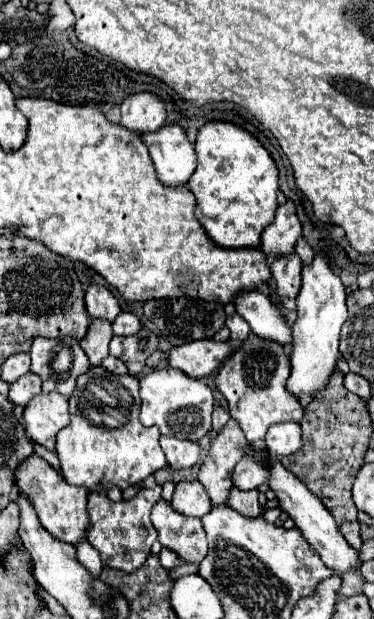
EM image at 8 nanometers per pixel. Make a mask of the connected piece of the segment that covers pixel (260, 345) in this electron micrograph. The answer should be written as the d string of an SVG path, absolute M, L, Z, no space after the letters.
M259 336L247 338L219 370L215 386L227 400L227 410L231 418L239 424L249 442L263 440L271 424L299 422L303 418L303 406L287 392L285 386L289 372L291 366L285 346Z

